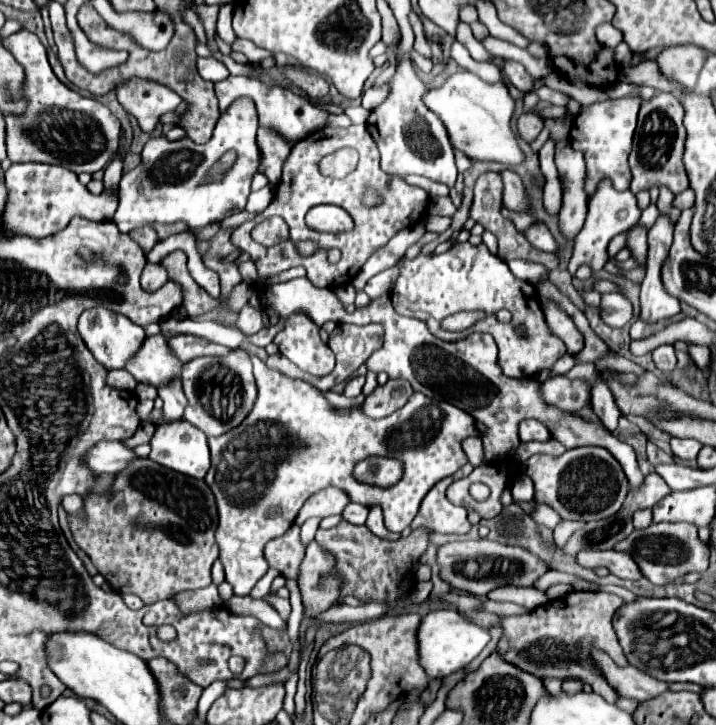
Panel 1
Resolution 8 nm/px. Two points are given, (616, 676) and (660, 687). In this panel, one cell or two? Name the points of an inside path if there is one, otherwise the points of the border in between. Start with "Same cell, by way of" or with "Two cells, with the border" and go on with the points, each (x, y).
Same cell, by way of (638, 678)

